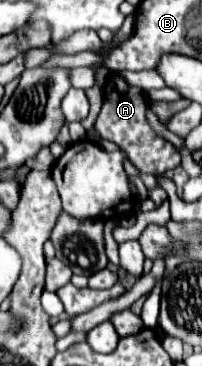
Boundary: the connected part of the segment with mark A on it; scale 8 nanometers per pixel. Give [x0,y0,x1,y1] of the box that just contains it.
[94,72,180,176]

